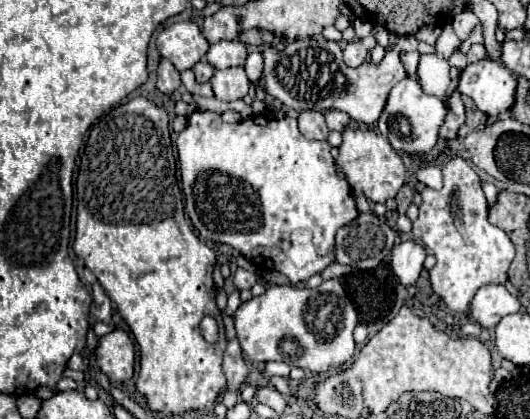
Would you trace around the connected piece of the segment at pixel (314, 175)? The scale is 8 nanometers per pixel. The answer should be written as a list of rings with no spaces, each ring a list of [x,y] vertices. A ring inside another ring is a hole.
[[[195,110],[189,120],[187,120],[187,128],[177,136],[175,140],[177,144],[177,152],[179,152],[179,170],[181,170],[181,188],[185,194],[185,210],[193,222],[193,226],[199,230],[203,240],[211,240],[217,244],[229,244],[233,248],[237,248],[247,260],[251,260],[255,266],[263,268],[263,270],[277,270],[283,272],[293,284],[297,282],[305,282],[309,280],[309,276],[325,270],[331,262],[333,262],[333,250],[335,250],[335,232],[349,224],[351,220],[357,218],[357,208],[351,196],[351,188],[345,180],[337,178],[335,172],[335,164],[333,164],[333,156],[331,156],[331,146],[327,142],[315,142],[315,140],[307,140],[299,130],[297,130],[297,120],[295,118],[285,118],[285,120],[275,120],[269,116],[253,116],[235,124],[227,124],[223,122],[223,118],[215,112],[201,112]]]

